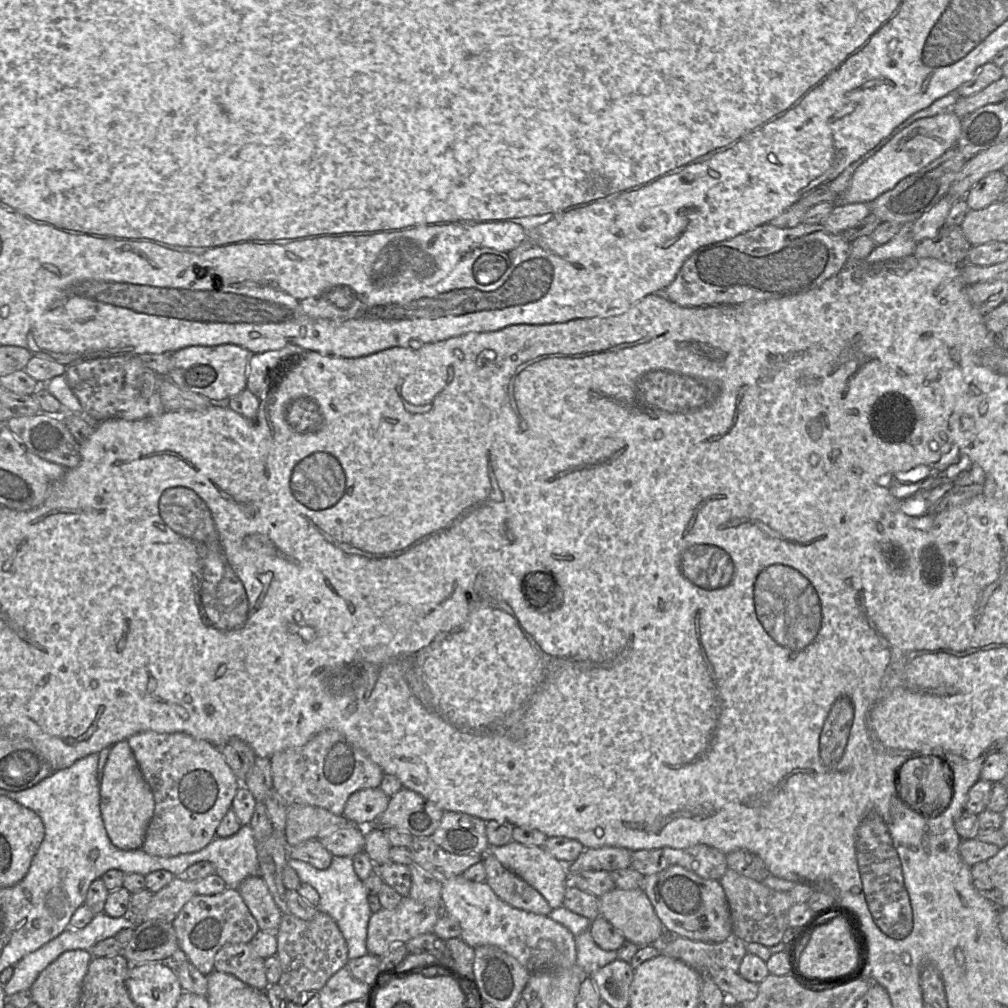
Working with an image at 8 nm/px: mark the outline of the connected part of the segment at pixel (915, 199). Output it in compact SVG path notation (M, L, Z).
M956 147L947 150L928 166L902 179L893 189L873 200L870 203L871 214L878 217L881 222L895 222L902 225L915 221L947 194L953 180L967 161Z

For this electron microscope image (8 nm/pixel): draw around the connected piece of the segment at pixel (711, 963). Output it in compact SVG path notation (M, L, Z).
M665 929L651 945L659 954L678 959L704 976L721 969L738 972L740 963L747 953L743 940L732 934L719 943L694 941L678 934L671 934Z

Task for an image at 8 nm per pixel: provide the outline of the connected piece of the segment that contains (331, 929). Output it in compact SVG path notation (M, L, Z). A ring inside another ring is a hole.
M322 911L310 920L282 914L276 937L276 956L281 964L278 985L290 1002L299 1003L305 993L321 990L328 979L348 962L347 944L337 923Z

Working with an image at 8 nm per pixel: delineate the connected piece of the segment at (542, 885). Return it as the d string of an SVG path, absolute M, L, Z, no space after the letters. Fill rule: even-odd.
M512 840L503 846L490 846L488 852L494 855L505 868L535 888L552 909L563 905L565 891L568 887L567 866L546 852L543 847L525 846Z

